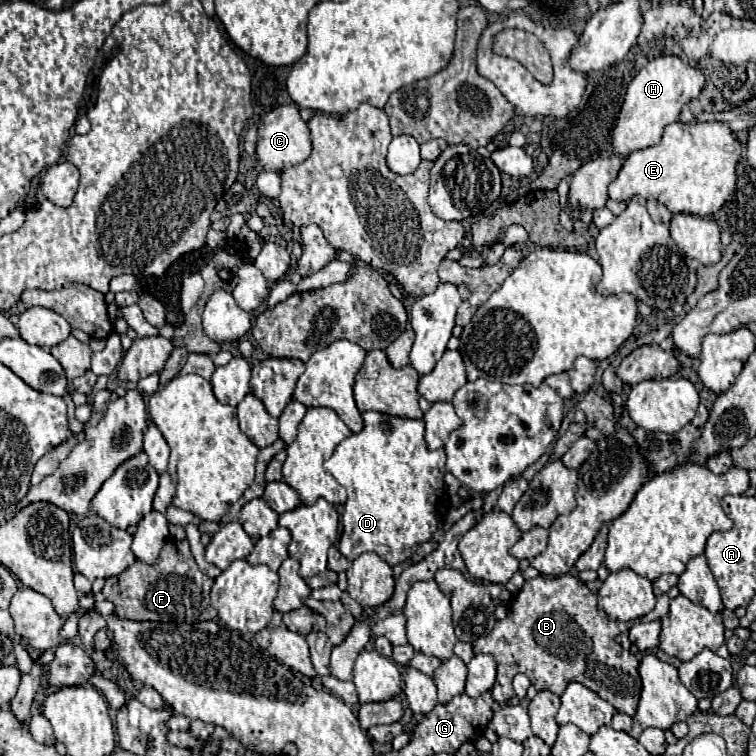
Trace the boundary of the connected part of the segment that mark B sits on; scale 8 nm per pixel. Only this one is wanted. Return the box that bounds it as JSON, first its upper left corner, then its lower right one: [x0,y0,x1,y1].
[472,575,642,715]

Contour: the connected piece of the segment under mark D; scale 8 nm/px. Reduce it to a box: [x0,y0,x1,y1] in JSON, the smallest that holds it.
[324,411,448,567]

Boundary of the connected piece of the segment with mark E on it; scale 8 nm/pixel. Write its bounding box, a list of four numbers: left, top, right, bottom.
[608,121,742,217]

